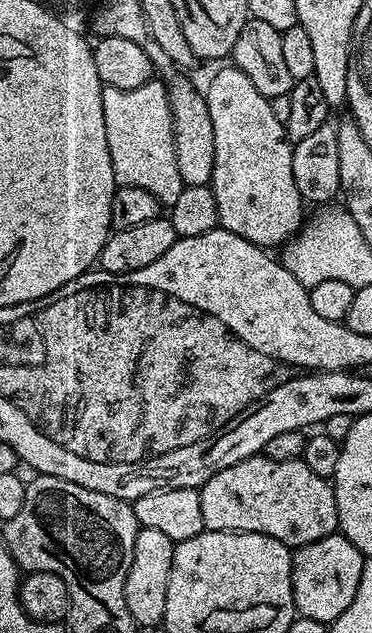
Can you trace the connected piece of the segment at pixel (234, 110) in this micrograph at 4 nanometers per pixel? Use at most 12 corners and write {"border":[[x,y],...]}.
{"border":[[227,64],[205,86],[219,226],[264,248],[305,222],[284,123]]}

